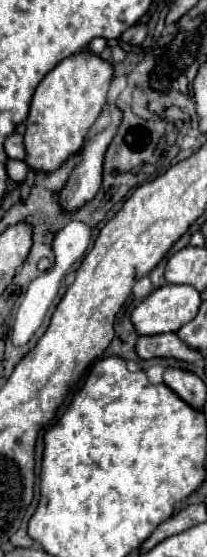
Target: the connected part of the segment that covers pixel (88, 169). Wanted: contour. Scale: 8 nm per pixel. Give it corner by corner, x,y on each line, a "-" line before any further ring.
116,109
112,113
112,125
108,129
104,129
100,135
96,135
96,139
92,141
92,145
84,151
84,161
76,167
76,171
72,173
72,177
68,179
68,183
64,185
62,193
60,193
60,203
64,209
78,209
82,205
86,205
100,189
102,183
102,161
104,161
104,153
120,125
122,113

